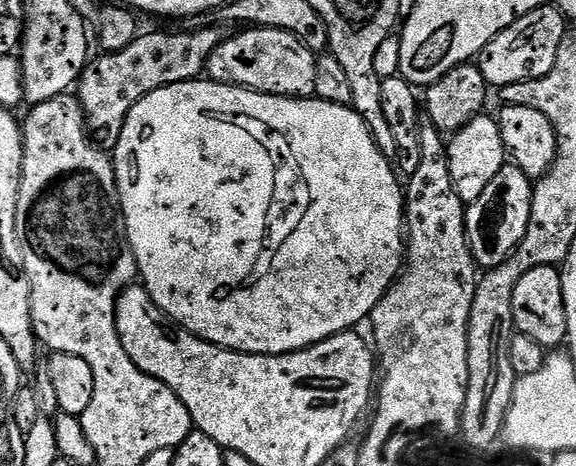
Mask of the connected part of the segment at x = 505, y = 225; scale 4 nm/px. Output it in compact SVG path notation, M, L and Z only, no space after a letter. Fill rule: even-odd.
M505 164L494 176L494 180L483 189L482 196L467 203L464 211L466 236L477 267L485 271L492 270L506 261L518 248L530 224L533 185L533 179L528 178L522 168Z

